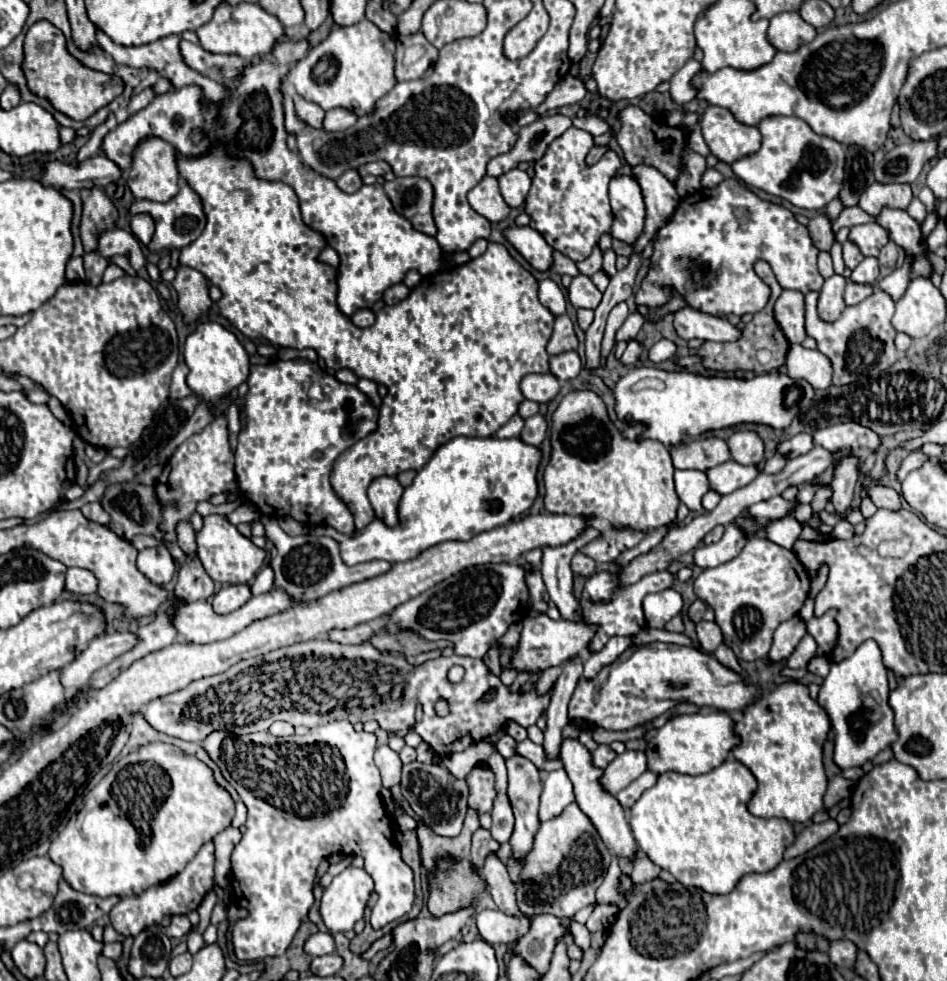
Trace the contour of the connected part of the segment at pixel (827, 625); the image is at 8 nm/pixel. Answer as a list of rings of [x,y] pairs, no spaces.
[[[826,612],[826,616],[812,618],[806,624],[807,632],[818,642],[820,656],[826,656],[826,648],[830,648],[830,644],[834,644],[834,636],[838,636],[836,634],[838,626],[834,624],[834,616],[836,612]]]

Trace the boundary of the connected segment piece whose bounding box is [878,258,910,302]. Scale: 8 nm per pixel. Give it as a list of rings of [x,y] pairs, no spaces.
[[[910,258],[904,260],[904,264],[900,268],[896,268],[892,274],[888,274],[886,278],[882,278],[878,282],[878,286],[888,292],[892,296],[892,300],[900,300],[908,288],[908,282],[910,282]]]

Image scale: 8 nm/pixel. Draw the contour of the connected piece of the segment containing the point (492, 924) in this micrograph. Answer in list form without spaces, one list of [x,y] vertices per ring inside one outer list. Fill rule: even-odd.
[[[484,910],[478,914],[478,930],[480,936],[490,944],[514,944],[530,930],[530,918],[510,916],[498,910]]]

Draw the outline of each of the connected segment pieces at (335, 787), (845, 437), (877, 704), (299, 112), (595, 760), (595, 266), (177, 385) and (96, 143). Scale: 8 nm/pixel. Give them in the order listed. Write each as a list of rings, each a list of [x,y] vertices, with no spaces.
[[[330,722],[312,728],[304,736],[276,738],[268,732],[246,736],[232,736],[226,732],[212,732],[202,746],[210,758],[220,766],[224,778],[238,790],[248,808],[248,822],[242,840],[232,852],[232,900],[244,906],[250,914],[238,920],[232,928],[232,944],[238,960],[250,962],[266,956],[280,956],[290,946],[300,920],[308,914],[314,896],[312,884],[318,862],[330,854],[356,854],[364,858],[364,870],[374,880],[378,902],[372,908],[370,924],[374,930],[400,920],[410,912],[414,902],[414,874],[400,858],[400,848],[394,842],[394,818],[388,814],[382,798],[382,778],[374,764],[376,736],[356,732],[350,722]]]
[[[846,422],[846,424],[834,424],[822,430],[814,432],[814,442],[820,444],[826,450],[858,450],[858,448],[880,448],[882,440],[880,436],[858,424],[858,422]]]
[[[866,640],[850,658],[830,664],[830,674],[820,686],[818,704],[826,710],[836,732],[834,762],[842,770],[862,766],[878,752],[892,746],[898,738],[894,732],[894,710],[888,704],[888,696],[888,670],[874,640]]]
[[[294,94],[294,106],[296,106],[296,116],[306,122],[308,126],[312,128],[322,128],[322,120],[324,120],[324,110],[314,104],[314,102],[308,102],[304,100],[302,96]]]
[[[598,746],[596,750],[592,750],[592,764],[596,768],[606,768],[606,764],[610,764],[610,760],[614,760],[614,752],[610,750],[610,746]]]
[[[594,248],[594,252],[582,264],[576,264],[576,266],[578,266],[580,274],[584,274],[584,276],[596,274],[602,268],[602,252],[600,252],[600,248]]]
[[[180,362],[172,374],[172,384],[170,384],[170,394],[169,398],[173,393],[184,393],[190,394],[190,388],[186,384],[186,374],[188,374],[188,368],[184,362]]]
[[[110,114],[110,116],[106,118],[106,122],[102,122],[98,128],[94,128],[94,132],[92,132],[90,138],[88,138],[88,142],[86,142],[86,144],[80,148],[80,152],[78,152],[78,162],[86,160],[86,158],[90,158],[90,156],[94,156],[94,154],[98,154],[98,152],[100,152],[102,138],[104,138],[116,124],[118,124],[118,122],[116,122],[116,116]]]

